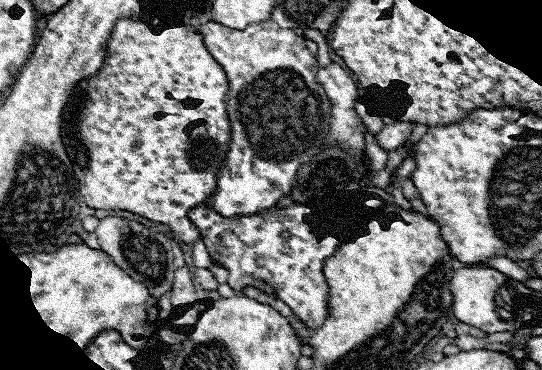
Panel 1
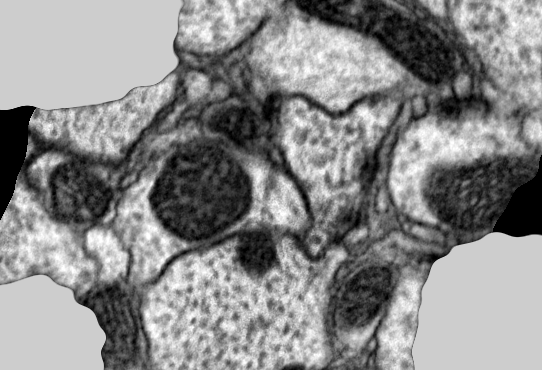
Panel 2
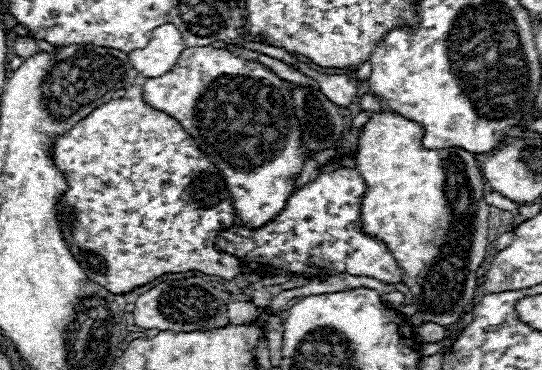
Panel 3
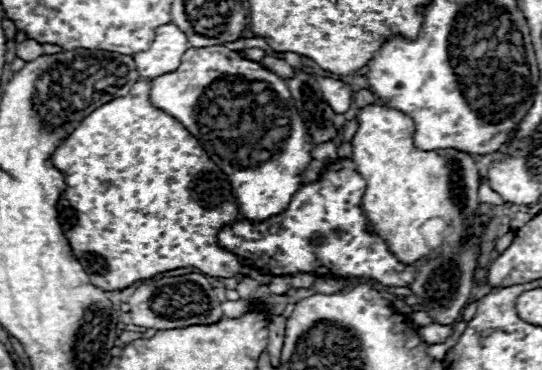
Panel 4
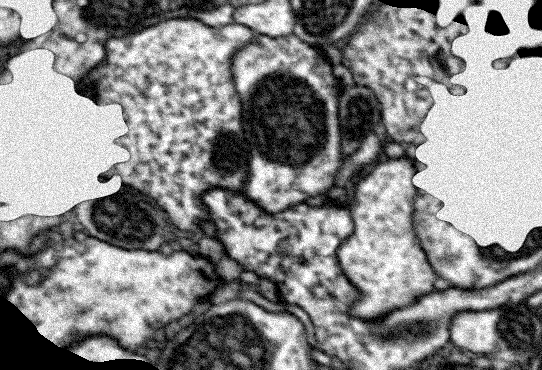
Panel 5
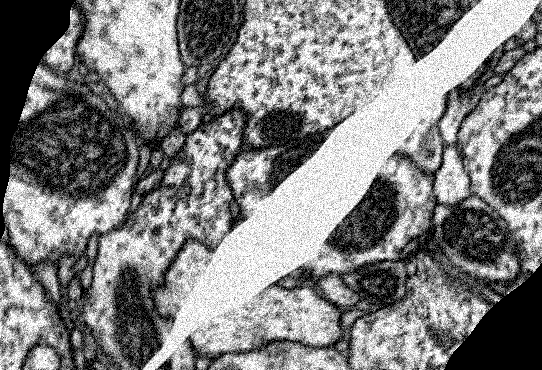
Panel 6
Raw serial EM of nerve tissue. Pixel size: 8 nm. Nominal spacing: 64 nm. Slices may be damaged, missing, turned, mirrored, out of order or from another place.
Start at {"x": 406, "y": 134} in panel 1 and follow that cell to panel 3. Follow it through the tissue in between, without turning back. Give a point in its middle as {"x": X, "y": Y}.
{"x": 340, "y": 89}

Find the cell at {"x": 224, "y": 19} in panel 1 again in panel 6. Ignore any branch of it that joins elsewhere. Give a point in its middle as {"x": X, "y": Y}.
{"x": 450, "y": 184}

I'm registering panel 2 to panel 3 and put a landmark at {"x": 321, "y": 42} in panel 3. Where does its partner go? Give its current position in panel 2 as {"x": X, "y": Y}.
{"x": 151, "y": 92}

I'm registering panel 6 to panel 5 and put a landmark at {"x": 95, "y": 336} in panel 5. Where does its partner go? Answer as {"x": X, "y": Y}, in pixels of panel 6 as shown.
{"x": 86, "y": 14}

